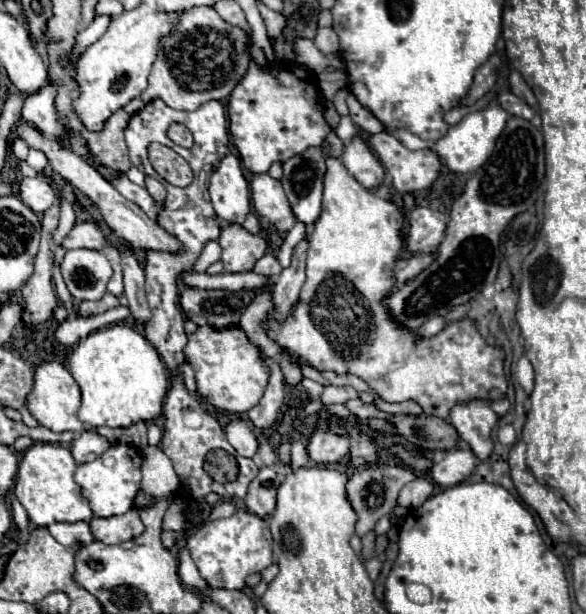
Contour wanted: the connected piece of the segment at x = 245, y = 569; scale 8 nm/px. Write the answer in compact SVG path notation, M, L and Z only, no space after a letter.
M239 510L231 518L219 518L213 522L203 524L189 540L187 550L191 552L193 562L199 568L201 578L211 588L229 588L229 590L243 590L245 578L253 572L261 572L273 562L273 538L269 534L269 526L257 514L249 510Z

